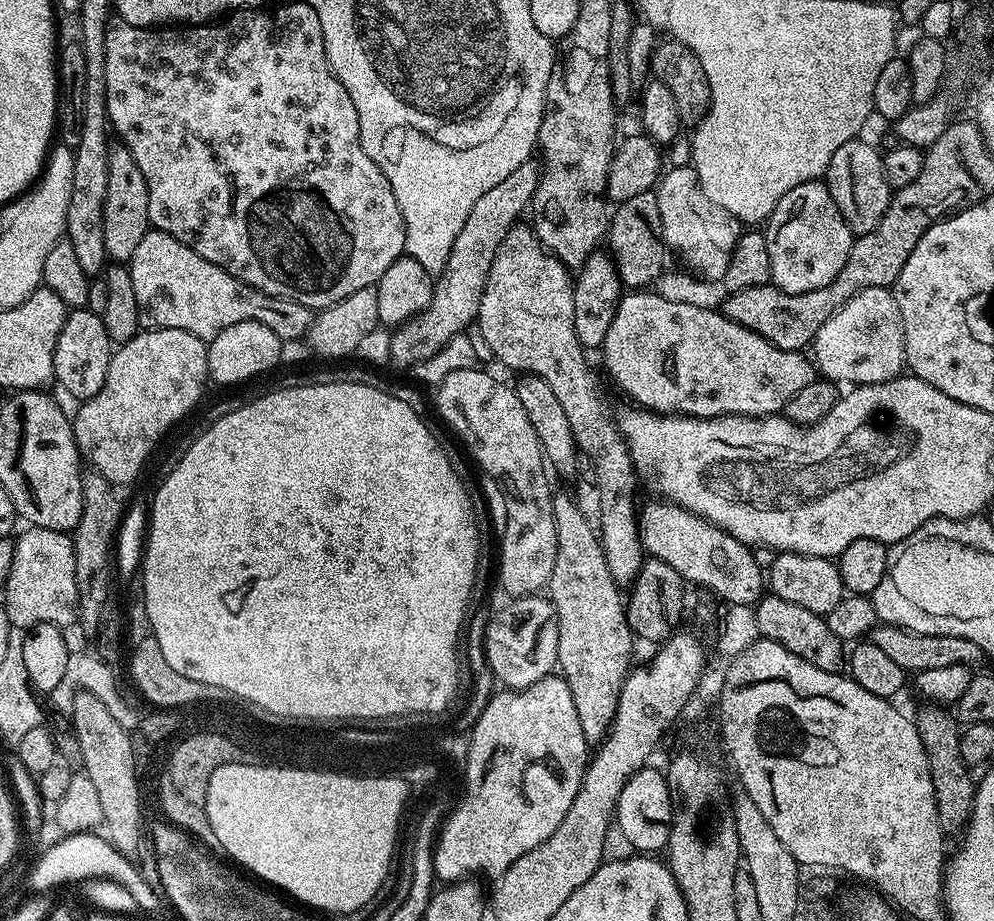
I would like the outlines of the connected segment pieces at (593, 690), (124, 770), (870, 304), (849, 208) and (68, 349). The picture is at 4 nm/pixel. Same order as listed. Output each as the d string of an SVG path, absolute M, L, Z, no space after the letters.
M557 491L552 497L552 509L556 553L546 592L556 611L556 663L559 675L570 686L582 734L589 746L596 746L607 736L608 728L614 722L618 694L633 667L633 635L628 625L625 597L606 566L600 537L589 513L580 508L572 492Z
M79 691L72 697L70 719L76 731L78 746L82 746L83 775L94 782L98 799L102 801L103 827L113 847L125 854L134 854L140 848L140 789L132 780L131 763L134 758L134 740L129 729L94 694Z
M867 288L854 298L850 298L837 312L818 330L810 345L810 359L819 375L825 380L831 380L837 385L859 386L862 384L881 384L887 380L894 380L905 371L904 335L900 322L900 311L896 299L887 288Z
M857 138L838 146L830 158L826 183L842 218L851 226L856 236L866 234L878 226L886 206L892 201L893 189L889 188L884 173L884 158L881 149Z
M87 308L69 311L54 350L55 383L60 383L70 395L77 396L77 401L90 399L102 390L102 382L106 382L106 370L113 351L114 345L106 334L103 315L92 313Z

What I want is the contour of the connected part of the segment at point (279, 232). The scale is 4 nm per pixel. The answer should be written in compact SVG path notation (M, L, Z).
M307 2L300 4L284 4L281 8L276 8L273 12L269 10L257 10L255 8L245 8L237 10L227 18L219 22L209 22L207 24L198 24L195 26L160 26L155 28L139 28L130 26L123 22L116 22L109 27L106 34L106 102L108 103L108 123L113 129L120 131L119 139L124 147L134 154L134 162L138 162L138 170L142 170L142 178L146 178L146 190L148 191L148 223L155 231L165 232L178 242L190 246L194 254L202 254L206 262L214 262L222 270L226 270L236 280L241 280L243 284L254 286L258 291L265 292L271 296L281 296L294 302L302 302L302 306L313 310L329 308L331 304L342 302L350 298L363 288L371 288L377 280L386 274L386 269L390 262L394 262L399 256L405 255L404 251L404 223L402 214L398 210L398 202L394 198L394 190L390 190L390 182L386 182L386 174L362 150L360 145L360 131L358 130L358 114L354 110L354 102L350 102L350 94L346 94L346 86L338 82L338 78L332 73L332 68L326 58L326 46L322 38L322 22L318 22L318 14Z

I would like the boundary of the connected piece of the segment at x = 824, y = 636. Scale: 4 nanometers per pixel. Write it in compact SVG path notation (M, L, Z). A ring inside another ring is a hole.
M765 594L756 601L756 631L765 640L778 642L778 646L786 646L790 654L798 654L810 666L818 666L818 670L840 672L846 664L845 641L834 638L827 619L810 610L806 606L798 606L794 602L786 602L786 598L778 598Z

